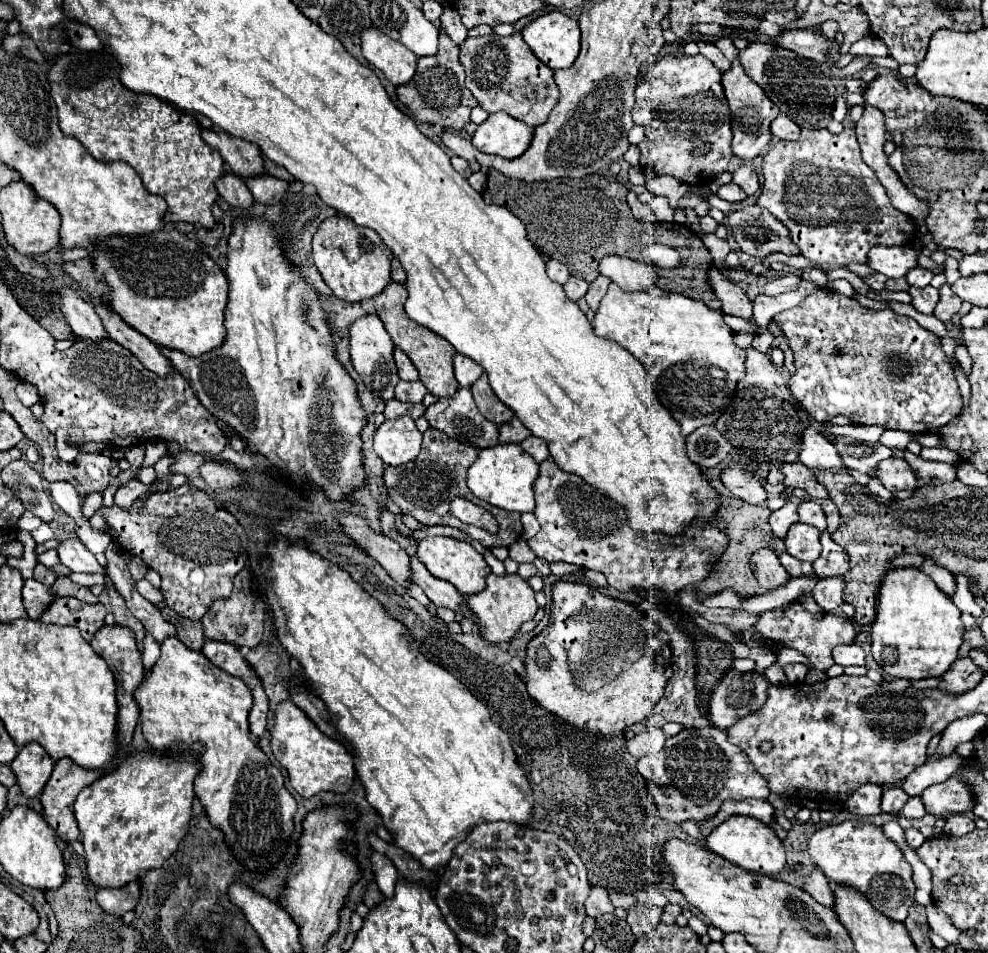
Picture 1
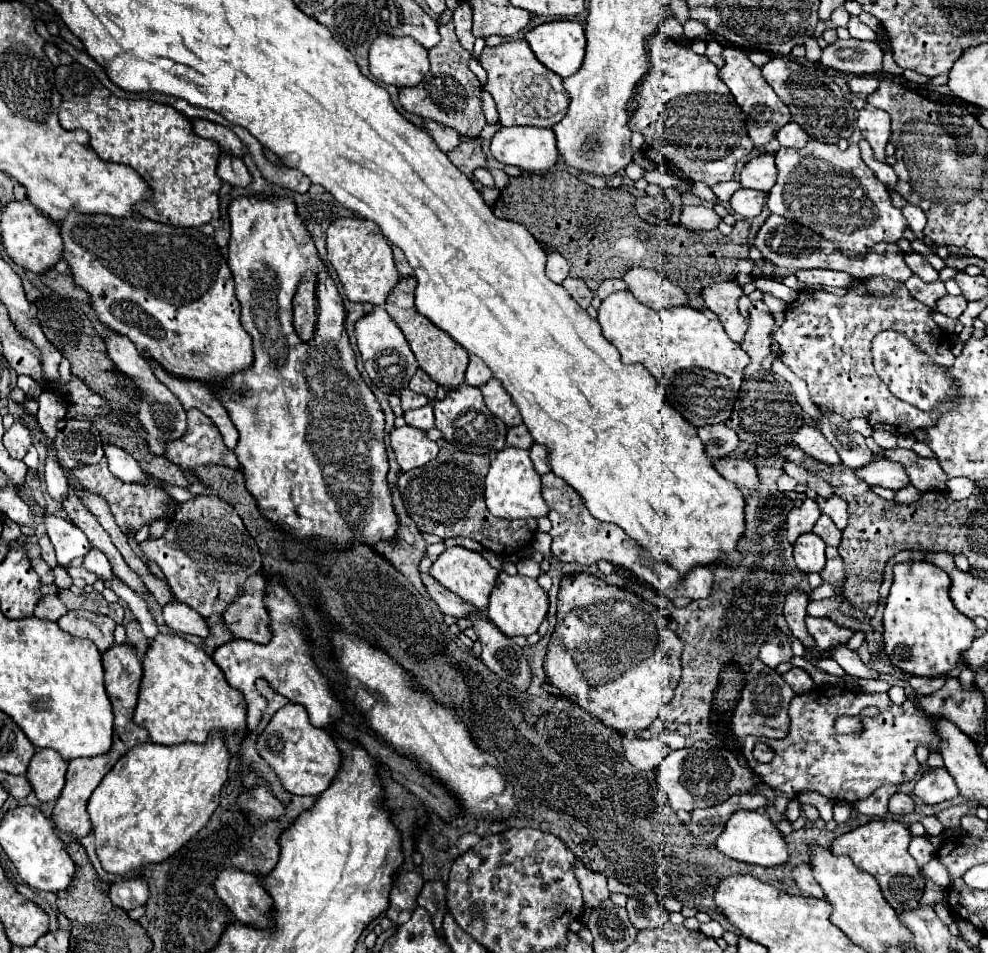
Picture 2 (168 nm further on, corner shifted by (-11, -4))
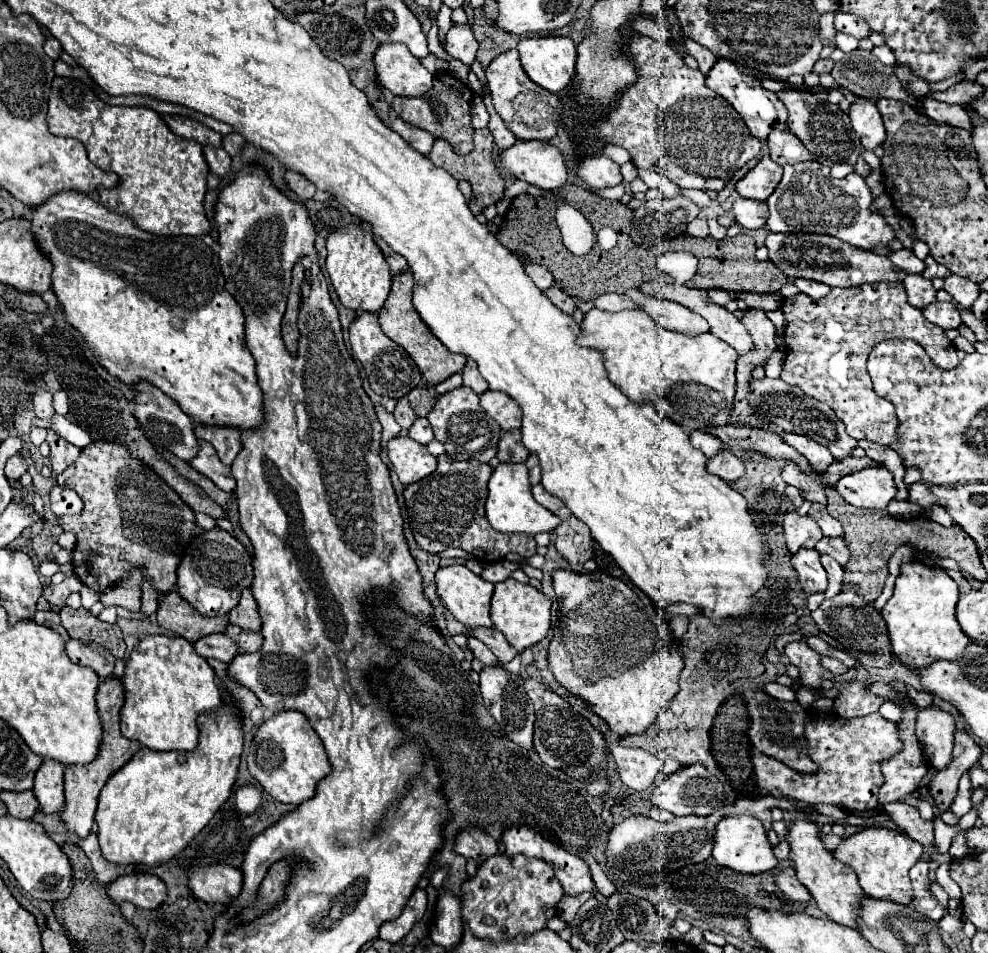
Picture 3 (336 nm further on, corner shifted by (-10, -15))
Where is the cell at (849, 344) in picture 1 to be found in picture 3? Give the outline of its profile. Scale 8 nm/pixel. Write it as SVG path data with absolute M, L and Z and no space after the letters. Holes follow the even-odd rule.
M873 282L873 284L863 284L857 288L831 288L831 292L825 298L813 300L807 294L797 294L791 298L783 300L781 312L785 314L787 326L785 326L785 364L783 364L783 372L781 372L781 380L785 380L791 386L799 386L807 396L817 398L821 402L825 402L835 414L837 418L845 424L845 430L849 436L853 436L855 440L871 440L875 444L883 444L889 446L891 442L897 440L897 416L895 416L895 408L889 400L879 398L871 386L871 378L867 374L867 358L869 352L875 344L879 344L881 340L887 338L911 338L915 342L919 342L925 352L929 354L929 358L933 360L933 364L937 364L939 368L955 368L959 364L957 352L953 342L945 336L945 332L941 328L937 328L935 324L929 324L929 320L925 320L925 316L921 314L921 310L913 308L907 302L905 296L905 288L901 282ZM855 408L859 412L859 420L853 420ZM861 412L873 412L873 422L863 422L861 420Z

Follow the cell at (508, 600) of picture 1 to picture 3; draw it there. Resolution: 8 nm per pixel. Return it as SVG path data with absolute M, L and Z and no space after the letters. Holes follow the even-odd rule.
M507 578L505 582L495 584L495 592L491 598L491 620L493 620L495 628L505 634L507 642L517 652L541 642L547 636L549 612L551 612L551 600L541 590L537 590L529 584L515 582L513 578Z

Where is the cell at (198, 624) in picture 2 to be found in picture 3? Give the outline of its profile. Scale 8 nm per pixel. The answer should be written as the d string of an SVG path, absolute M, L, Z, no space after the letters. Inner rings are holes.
M211 634L197 640L195 650L203 658L217 658L221 662L231 662L239 654L239 646L227 634Z

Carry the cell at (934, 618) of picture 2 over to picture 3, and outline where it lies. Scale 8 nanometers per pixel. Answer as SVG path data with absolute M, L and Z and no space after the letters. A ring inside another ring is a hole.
M903 562L901 564L901 574L895 582L895 592L887 600L887 604L881 610L881 616L887 622L889 628L889 638L893 646L893 654L907 666L907 668L925 668L937 660L957 660L963 656L969 638L961 630L961 626L955 620L955 604L959 598L959 590L955 580L943 570L935 566L925 566L923 562Z

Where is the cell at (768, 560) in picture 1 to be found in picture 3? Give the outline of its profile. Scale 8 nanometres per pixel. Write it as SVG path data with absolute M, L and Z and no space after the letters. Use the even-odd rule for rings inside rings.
M789 642L785 646L785 656L789 664L799 668L799 684L809 690L819 690L825 678L835 678L821 666L821 656L813 652L805 642Z

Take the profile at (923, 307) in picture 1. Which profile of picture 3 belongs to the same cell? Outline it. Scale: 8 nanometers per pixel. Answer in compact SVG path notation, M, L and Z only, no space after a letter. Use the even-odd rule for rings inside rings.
M905 276L903 286L907 290L907 302L919 310L923 310L927 304L935 302L935 290L931 286L931 280L923 276Z

